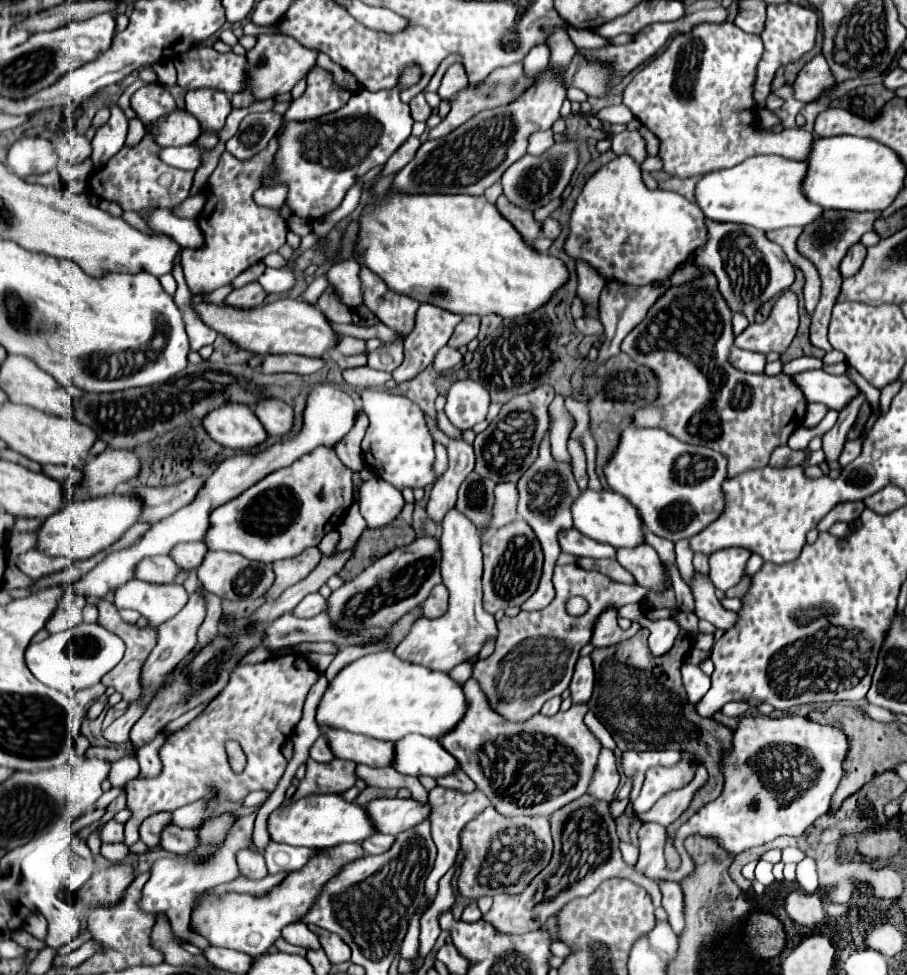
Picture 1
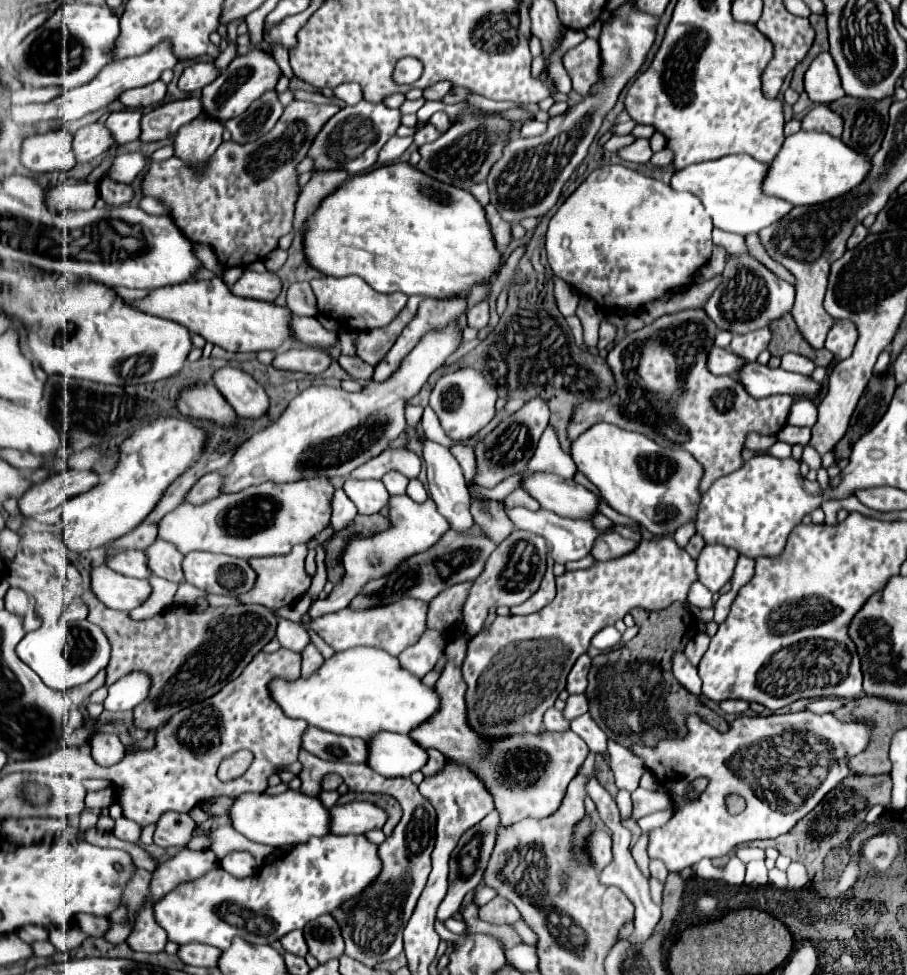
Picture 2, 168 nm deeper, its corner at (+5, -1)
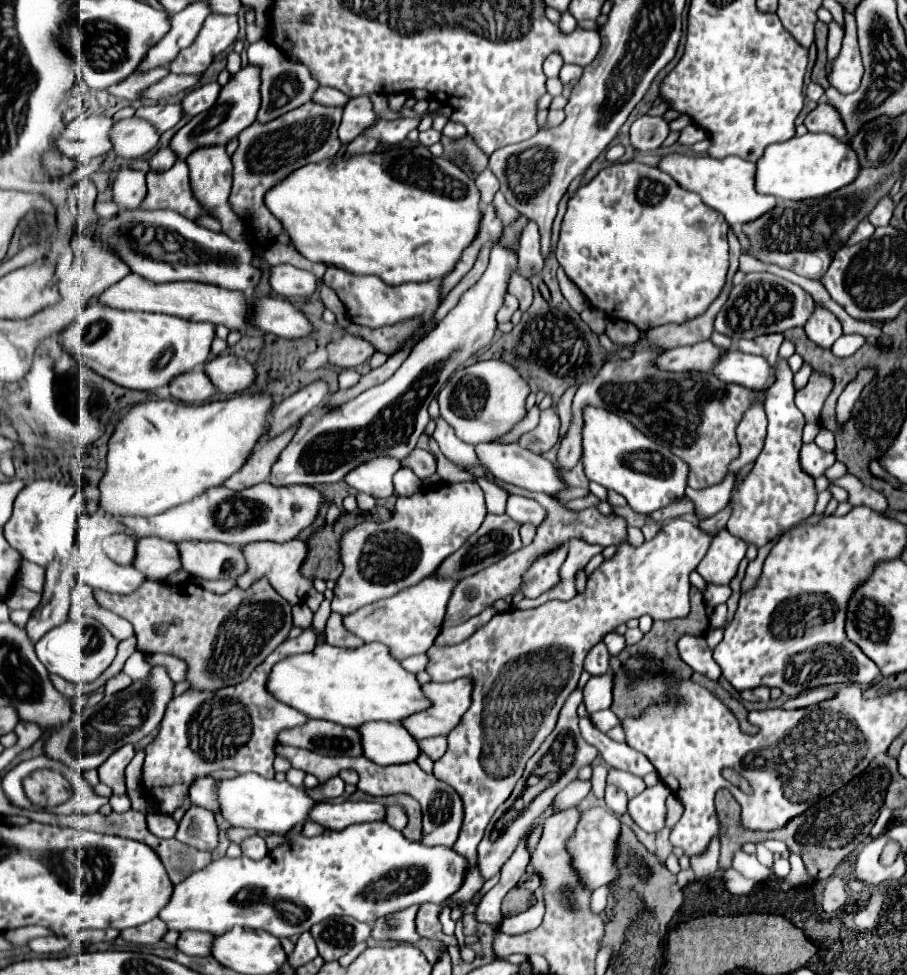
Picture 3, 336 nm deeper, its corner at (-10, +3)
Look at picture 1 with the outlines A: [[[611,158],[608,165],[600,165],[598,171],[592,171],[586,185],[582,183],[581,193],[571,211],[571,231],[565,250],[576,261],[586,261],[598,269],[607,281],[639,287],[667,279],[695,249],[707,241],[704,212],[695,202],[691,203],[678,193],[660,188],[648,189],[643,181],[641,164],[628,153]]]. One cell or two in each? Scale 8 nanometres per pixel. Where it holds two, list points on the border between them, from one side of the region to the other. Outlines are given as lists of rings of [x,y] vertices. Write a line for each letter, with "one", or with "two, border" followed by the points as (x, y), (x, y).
A: one

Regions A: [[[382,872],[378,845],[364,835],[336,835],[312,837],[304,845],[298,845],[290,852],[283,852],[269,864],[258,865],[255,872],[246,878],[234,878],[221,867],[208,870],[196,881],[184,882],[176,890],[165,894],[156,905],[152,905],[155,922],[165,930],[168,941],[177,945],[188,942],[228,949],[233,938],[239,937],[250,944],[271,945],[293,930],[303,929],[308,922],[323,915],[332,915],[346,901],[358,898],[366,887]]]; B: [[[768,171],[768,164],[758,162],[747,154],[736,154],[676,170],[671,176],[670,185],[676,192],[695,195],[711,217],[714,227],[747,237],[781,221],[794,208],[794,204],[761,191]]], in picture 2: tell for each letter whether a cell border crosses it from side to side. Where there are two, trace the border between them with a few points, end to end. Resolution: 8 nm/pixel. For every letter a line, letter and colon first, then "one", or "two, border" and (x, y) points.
A: one
B: one

